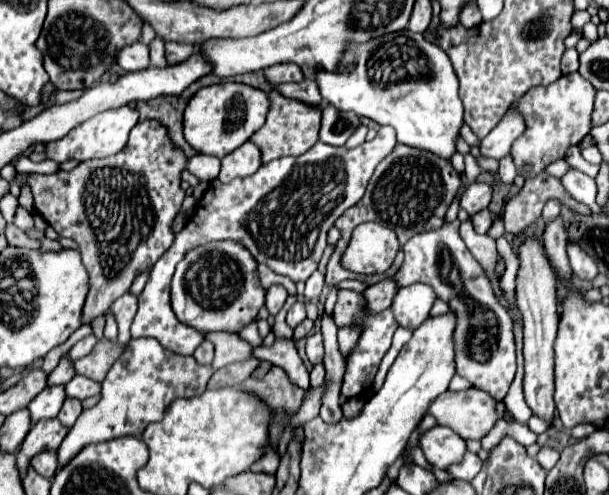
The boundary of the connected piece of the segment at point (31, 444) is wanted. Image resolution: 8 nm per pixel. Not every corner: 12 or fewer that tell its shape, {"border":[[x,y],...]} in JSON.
{"border":[[56,420],[34,424],[16,454],[20,478],[30,460],[60,446],[68,430]]}

